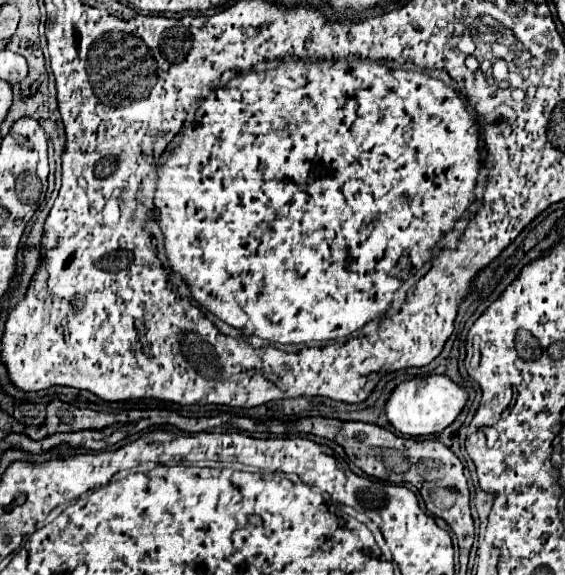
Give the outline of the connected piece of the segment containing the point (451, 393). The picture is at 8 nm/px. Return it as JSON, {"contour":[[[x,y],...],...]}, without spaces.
{"contour":[[[430,375],[430,377],[416,377],[398,385],[392,397],[386,403],[386,415],[392,427],[402,435],[436,435],[444,431],[464,409],[468,401],[468,391],[448,379],[446,375]]]}

